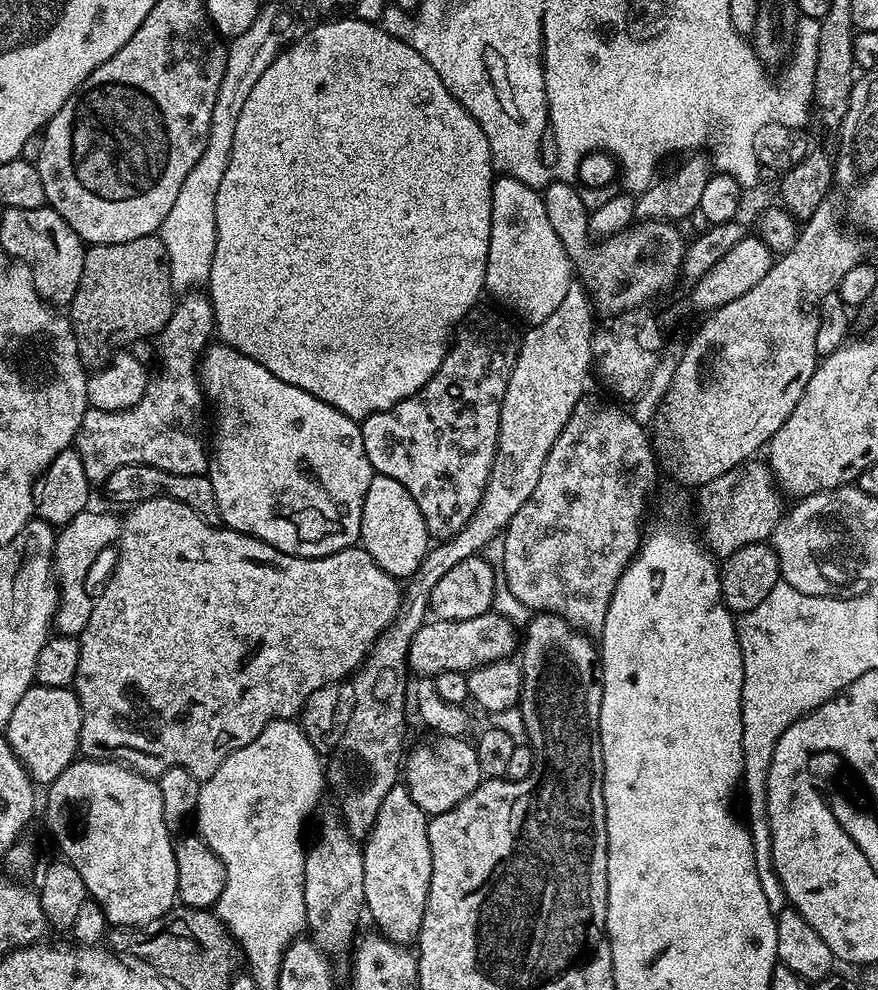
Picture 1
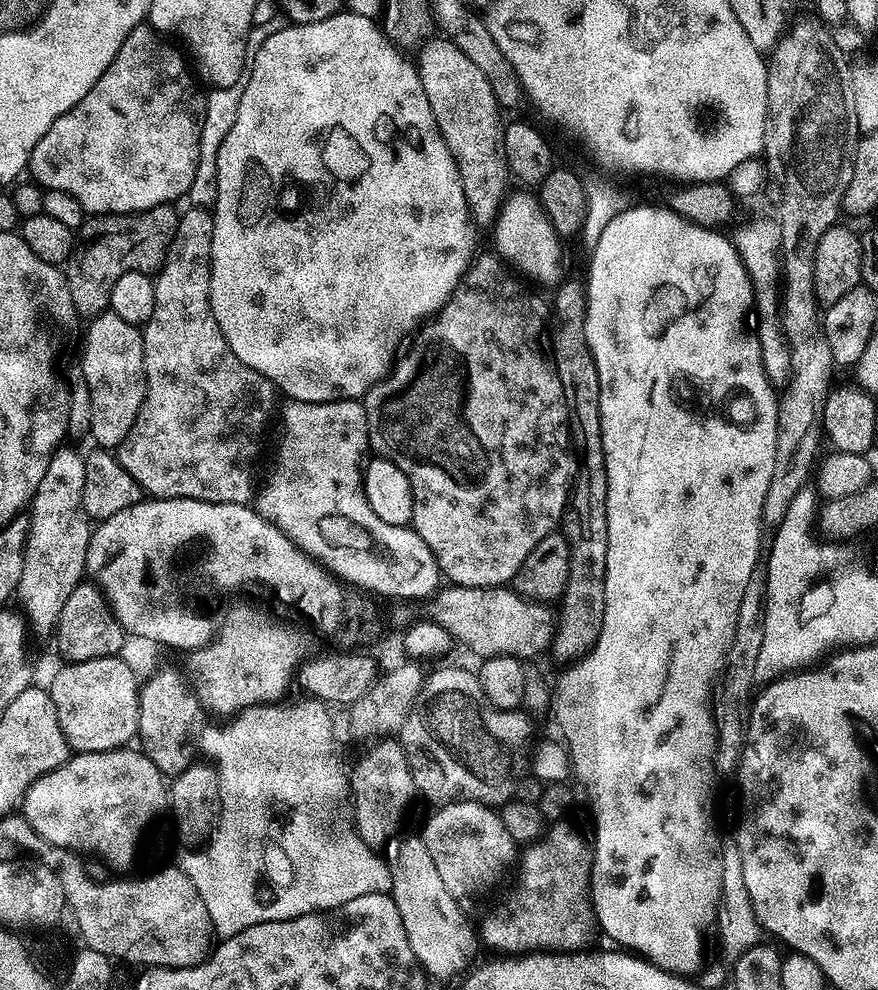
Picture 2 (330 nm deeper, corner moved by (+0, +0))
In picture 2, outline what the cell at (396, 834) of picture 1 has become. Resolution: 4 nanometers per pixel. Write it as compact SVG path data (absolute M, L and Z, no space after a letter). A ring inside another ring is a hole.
M384 738L373 744L376 745L350 768L350 783L356 833L362 838L362 842L366 842L366 846L380 850L397 835L396 827L399 826L408 803L411 802L412 796L417 795L417 791L412 771L408 768L404 747L399 739Z

